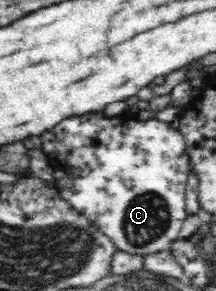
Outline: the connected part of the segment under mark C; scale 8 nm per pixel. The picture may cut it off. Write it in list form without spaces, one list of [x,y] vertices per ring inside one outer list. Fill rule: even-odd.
[[[99,111],[99,113],[89,113],[89,115],[83,115],[83,117],[71,117],[67,121],[61,121],[55,129],[51,129],[49,133],[43,133],[41,140],[41,149],[45,153],[49,165],[56,170],[54,178],[56,181],[55,188],[58,190],[60,196],[65,201],[68,201],[79,213],[85,214],[90,218],[90,221],[101,232],[114,241],[119,250],[146,256],[147,254],[170,249],[173,241],[177,240],[183,221],[185,223],[188,216],[185,211],[185,185],[187,185],[187,176],[189,175],[189,171],[191,171],[191,166],[190,157],[186,149],[186,141],[179,130],[174,129],[165,121],[151,119],[145,115],[141,118],[127,120],[121,118],[121,115],[105,117]]]

